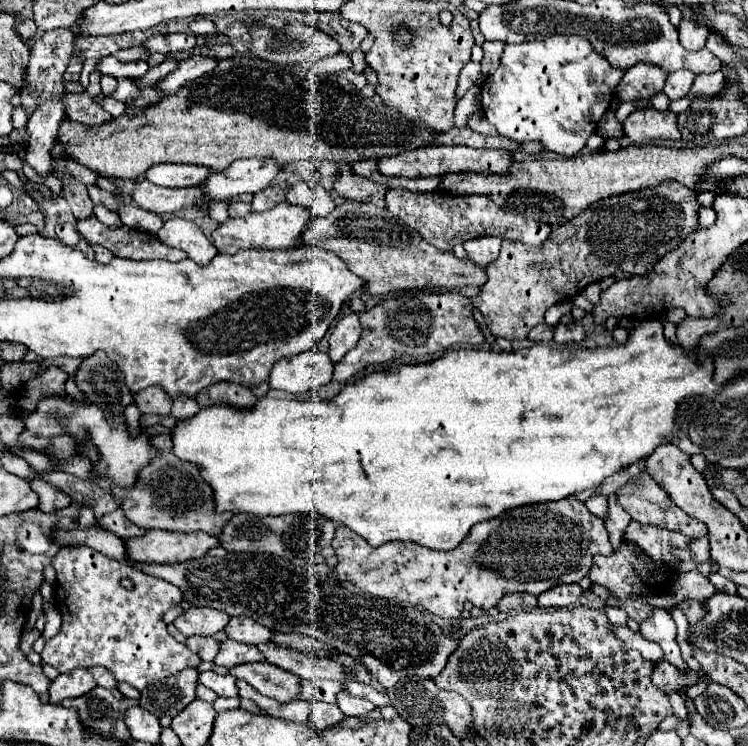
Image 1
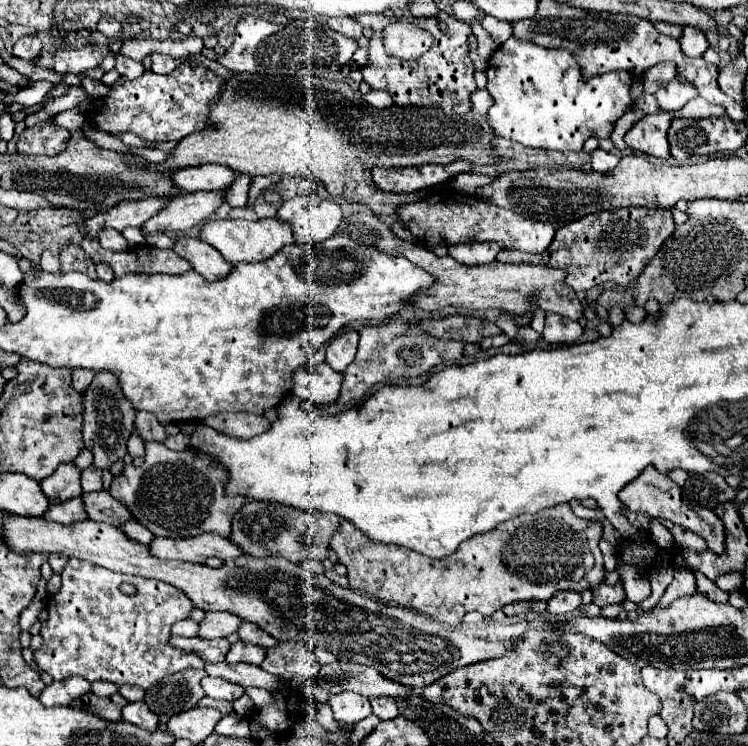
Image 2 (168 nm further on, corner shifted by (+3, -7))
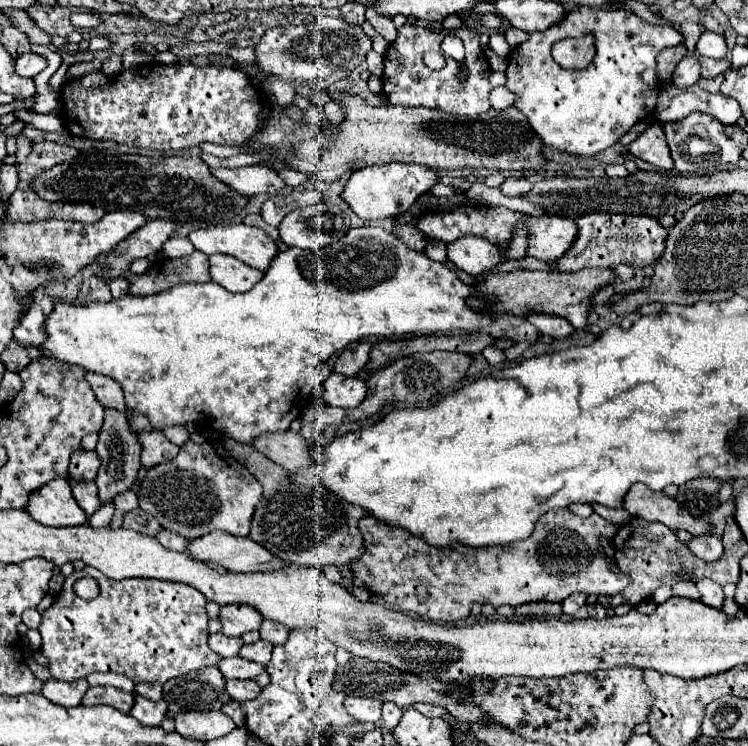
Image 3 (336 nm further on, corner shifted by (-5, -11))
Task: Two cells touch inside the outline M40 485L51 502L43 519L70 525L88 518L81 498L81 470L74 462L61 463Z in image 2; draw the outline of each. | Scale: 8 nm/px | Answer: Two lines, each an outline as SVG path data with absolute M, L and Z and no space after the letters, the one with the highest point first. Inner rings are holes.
M72 461L61 463L52 475L41 479L40 485L50 502L63 502L82 496L81 470Z
M81 496L63 502L51 502L50 507L43 516L43 519L61 523L61 525L70 525L84 521L87 518L88 516Z

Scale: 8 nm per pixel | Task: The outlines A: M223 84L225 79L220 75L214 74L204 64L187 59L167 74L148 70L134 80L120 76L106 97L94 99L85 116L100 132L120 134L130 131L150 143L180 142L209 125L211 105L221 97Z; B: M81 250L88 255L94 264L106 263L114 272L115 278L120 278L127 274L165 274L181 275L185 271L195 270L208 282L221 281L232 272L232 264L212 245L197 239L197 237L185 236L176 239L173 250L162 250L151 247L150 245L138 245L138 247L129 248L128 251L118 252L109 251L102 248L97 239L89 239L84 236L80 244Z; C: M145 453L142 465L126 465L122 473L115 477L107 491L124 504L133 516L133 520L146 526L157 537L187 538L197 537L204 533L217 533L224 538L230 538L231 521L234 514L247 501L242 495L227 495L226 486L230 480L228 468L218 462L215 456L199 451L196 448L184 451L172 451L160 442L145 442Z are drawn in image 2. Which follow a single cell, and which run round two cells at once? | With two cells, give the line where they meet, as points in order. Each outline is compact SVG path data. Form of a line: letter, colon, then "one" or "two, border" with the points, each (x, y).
A: one
B: two, border (172, 250), (185, 258), (193, 269)
C: one

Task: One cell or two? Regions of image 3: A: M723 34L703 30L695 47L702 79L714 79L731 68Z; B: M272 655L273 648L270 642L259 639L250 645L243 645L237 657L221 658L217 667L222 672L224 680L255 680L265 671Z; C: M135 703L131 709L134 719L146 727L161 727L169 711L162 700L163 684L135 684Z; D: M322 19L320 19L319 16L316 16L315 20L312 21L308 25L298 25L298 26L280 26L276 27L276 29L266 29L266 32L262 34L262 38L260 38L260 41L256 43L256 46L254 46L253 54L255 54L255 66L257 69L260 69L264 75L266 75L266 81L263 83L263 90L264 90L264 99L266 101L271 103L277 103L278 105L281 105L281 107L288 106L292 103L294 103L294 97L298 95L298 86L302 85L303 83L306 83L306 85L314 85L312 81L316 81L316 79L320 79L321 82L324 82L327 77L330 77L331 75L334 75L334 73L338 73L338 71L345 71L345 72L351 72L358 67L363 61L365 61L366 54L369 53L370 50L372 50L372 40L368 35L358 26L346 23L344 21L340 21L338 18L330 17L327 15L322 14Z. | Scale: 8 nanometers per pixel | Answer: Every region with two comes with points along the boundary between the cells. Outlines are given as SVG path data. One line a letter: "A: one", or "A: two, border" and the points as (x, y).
A: two, border (697, 56), (701, 55), (716, 59), (727, 57)
B: two, border (238, 656), (254, 660), (264, 668)
C: two, border (135, 695), (138, 694), (151, 699), (161, 700)
D: one

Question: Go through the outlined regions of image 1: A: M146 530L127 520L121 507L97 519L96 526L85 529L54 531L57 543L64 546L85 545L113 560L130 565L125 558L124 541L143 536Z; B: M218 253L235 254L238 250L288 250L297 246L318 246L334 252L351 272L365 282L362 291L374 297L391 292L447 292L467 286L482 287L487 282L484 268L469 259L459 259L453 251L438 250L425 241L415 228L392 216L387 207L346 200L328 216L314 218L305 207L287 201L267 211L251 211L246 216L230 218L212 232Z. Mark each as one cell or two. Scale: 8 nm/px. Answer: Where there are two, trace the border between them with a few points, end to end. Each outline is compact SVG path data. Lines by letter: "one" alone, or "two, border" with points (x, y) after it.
A: two, border (96, 525), (110, 531), (124, 540)
B: two, border (314, 218), (300, 234), (299, 245)

